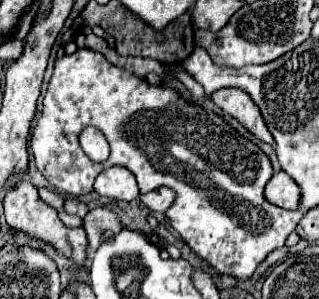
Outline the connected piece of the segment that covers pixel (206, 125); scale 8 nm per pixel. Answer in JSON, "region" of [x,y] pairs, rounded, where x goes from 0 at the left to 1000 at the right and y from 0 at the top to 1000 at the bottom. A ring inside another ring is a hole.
{"region":[[[248,161],[235,181],[179,194],[135,328],[129,388],[103,428],[97,508],[110,522],[116,569],[147,595],[147,609],[185,642],[223,656],[279,649],[304,582],[342,555],[404,562],[423,582],[442,642],[473,642],[505,622],[549,635],[549,676],[517,709],[536,763],[618,849],[618,863],[655,876],[674,910],[737,936],[781,936],[824,863],[893,816],[893,796],[931,763],[950,722],[937,702],[887,702],[831,669],[824,629],[850,595],[856,562],[837,515],[806,482],[762,462],[668,368],[649,375],[630,348],[599,348],[567,328],[549,294],[505,281],[480,288],[404,234],[342,214],[323,181],[279,161]],[[273,421],[310,428],[348,482],[348,522],[323,548],[279,535],[248,488],[248,448]]]}

